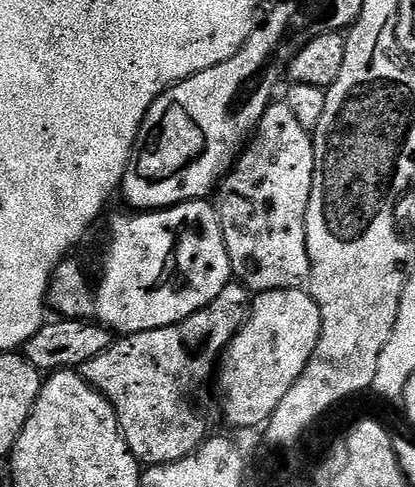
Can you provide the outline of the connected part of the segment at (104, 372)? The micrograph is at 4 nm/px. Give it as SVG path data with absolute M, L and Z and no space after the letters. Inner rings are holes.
M232 280L208 306L185 320L116 337L105 352L85 360L83 378L109 400L119 417L123 439L144 467L167 466L207 441L207 422L195 411L190 394L216 373L224 350L246 324L252 301L247 287Z

